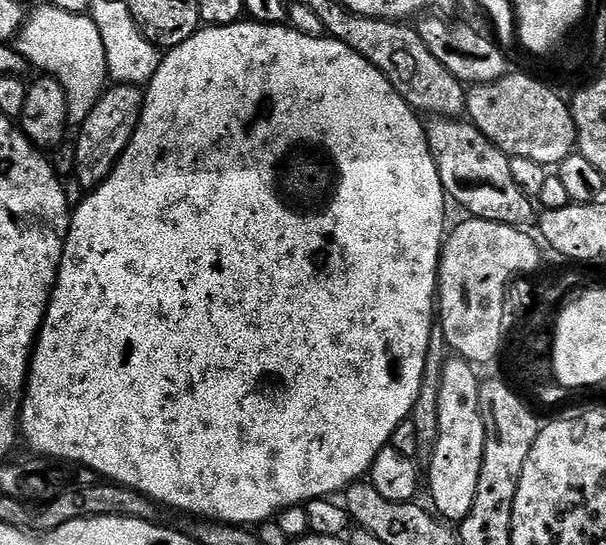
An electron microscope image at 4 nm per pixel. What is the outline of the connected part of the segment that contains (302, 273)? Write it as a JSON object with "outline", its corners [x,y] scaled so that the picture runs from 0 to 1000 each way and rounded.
{"outline":[[[398,35],[383,46],[345,46],[325,53],[320,64],[314,64],[314,72],[307,72],[307,79],[276,92],[266,103],[257,139],[241,158],[238,202],[208,277],[185,308],[182,323],[160,347],[150,349],[140,360],[145,363],[127,383],[124,378],[117,385],[112,437],[106,440],[106,466],[92,506],[92,525],[86,528],[73,589],[66,596],[66,609],[59,613],[53,659],[46,664],[46,695],[40,708],[30,782],[38,807],[41,802],[48,820],[54,824],[54,833],[149,857],[167,877],[215,894],[272,936],[292,934],[297,941],[312,941],[312,950],[317,952],[365,956],[373,963],[398,967],[422,967],[427,956],[447,958],[472,930],[502,927],[526,912],[546,914],[550,908],[566,906],[576,890],[606,870],[624,828],[642,822],[650,791],[665,772],[678,767],[683,732],[690,732],[690,717],[696,710],[706,631],[716,602],[719,505],[726,497],[726,461],[736,433],[736,356],[723,321],[719,294],[706,268],[701,224],[597,101],[591,101],[546,64],[513,68],[508,61],[480,53],[479,48],[475,42],[434,46],[414,35]]]}

